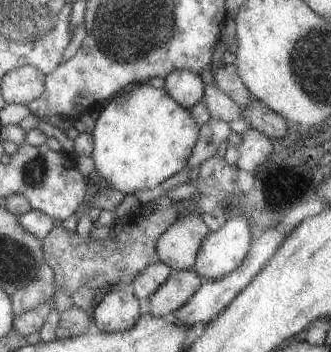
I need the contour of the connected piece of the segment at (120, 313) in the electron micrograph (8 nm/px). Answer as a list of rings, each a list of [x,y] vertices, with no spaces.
[[[120,286],[110,288],[93,307],[91,321],[104,333],[126,331],[140,316],[138,299]]]

